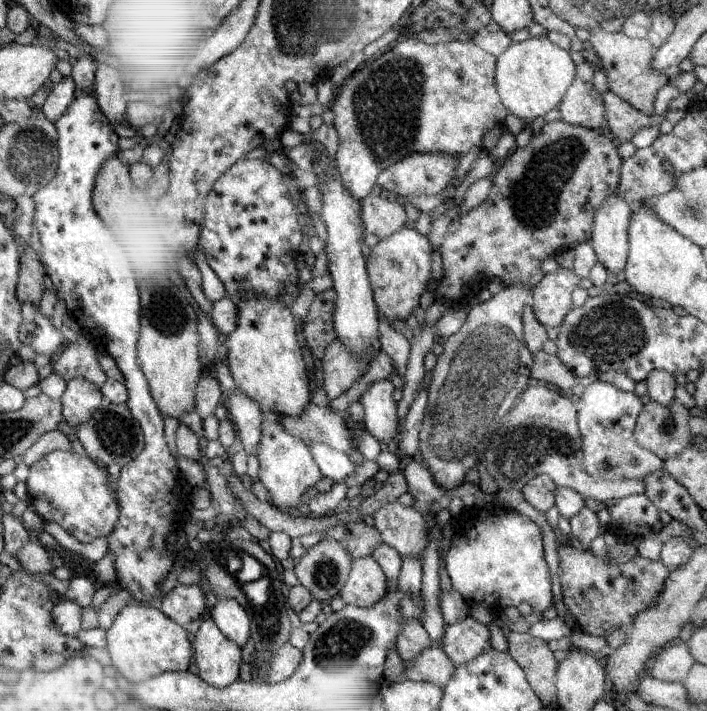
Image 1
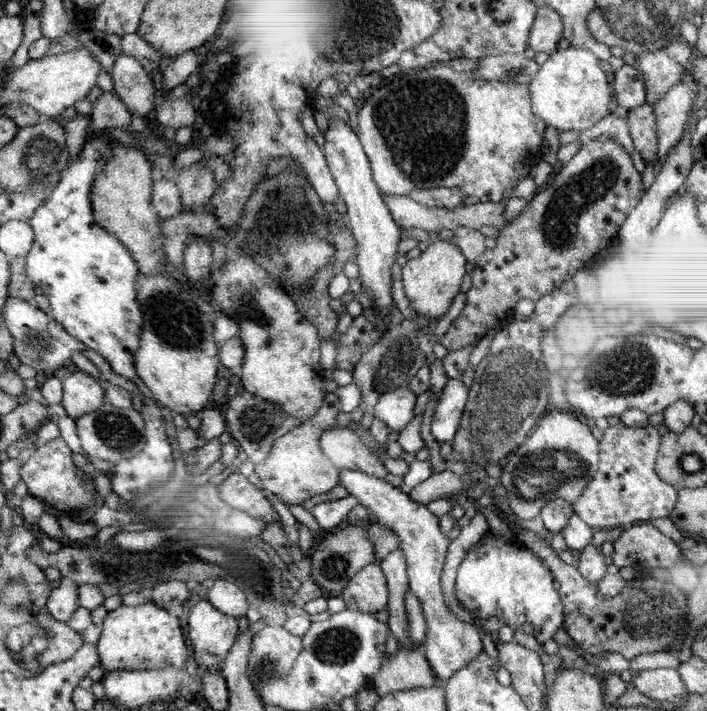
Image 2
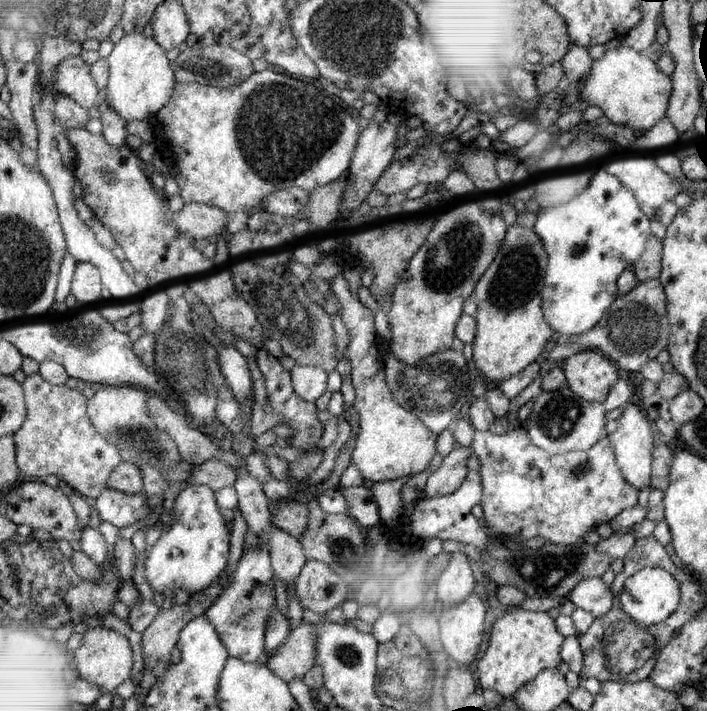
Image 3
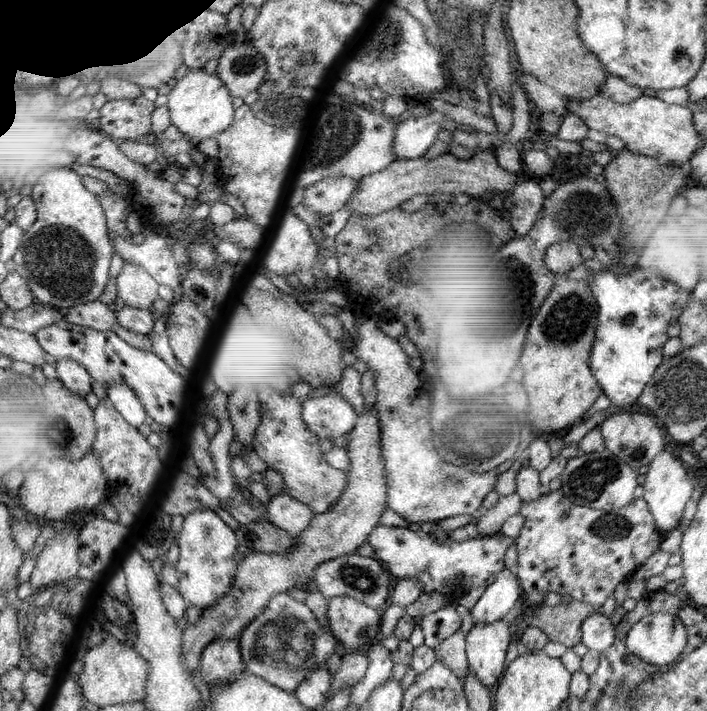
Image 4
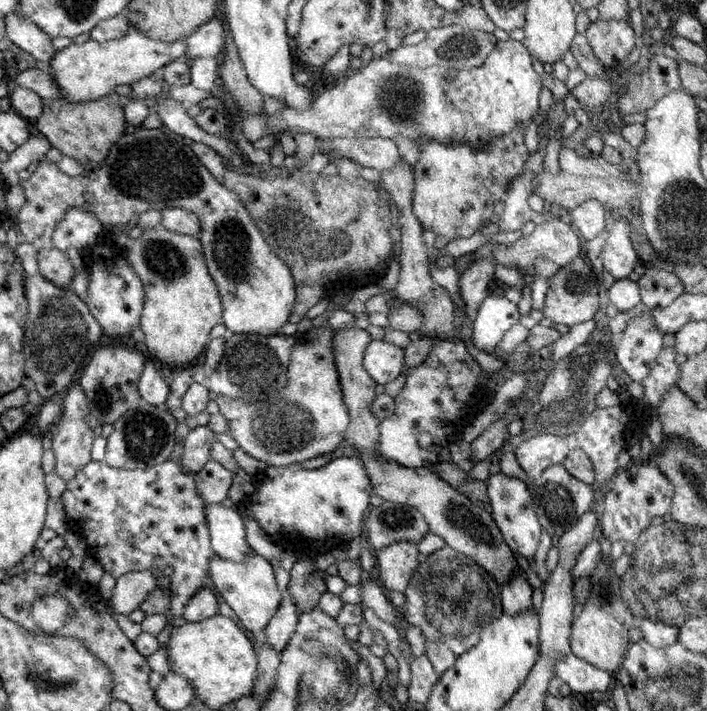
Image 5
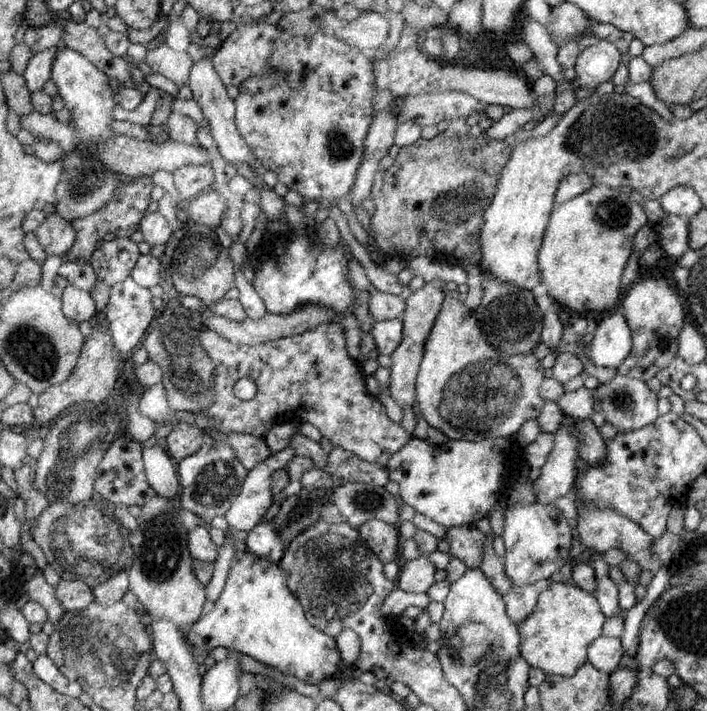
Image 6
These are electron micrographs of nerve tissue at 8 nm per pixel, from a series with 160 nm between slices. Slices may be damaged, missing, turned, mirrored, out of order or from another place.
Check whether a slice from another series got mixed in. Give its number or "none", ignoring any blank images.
none

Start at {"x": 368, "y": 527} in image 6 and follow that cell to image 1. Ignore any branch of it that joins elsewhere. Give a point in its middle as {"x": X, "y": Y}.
{"x": 364, "y": 585}

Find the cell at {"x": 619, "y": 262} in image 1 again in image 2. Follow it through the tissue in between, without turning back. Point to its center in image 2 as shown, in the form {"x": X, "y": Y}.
{"x": 634, "y": 237}

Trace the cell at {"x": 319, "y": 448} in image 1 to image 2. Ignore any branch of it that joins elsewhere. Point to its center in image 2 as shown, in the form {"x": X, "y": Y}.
{"x": 448, "y": 644}

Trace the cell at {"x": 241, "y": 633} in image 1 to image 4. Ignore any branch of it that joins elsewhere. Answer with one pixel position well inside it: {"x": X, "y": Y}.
{"x": 501, "y": 597}

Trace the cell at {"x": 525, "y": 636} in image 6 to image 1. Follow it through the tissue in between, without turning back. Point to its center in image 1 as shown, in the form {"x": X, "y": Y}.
{"x": 142, "y": 642}

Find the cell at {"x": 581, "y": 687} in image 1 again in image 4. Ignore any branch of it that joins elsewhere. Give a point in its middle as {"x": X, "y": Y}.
{"x": 114, "y": 675}

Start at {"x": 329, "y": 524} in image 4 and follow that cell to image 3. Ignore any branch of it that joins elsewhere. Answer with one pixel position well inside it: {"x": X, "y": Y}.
{"x": 158, "y": 640}

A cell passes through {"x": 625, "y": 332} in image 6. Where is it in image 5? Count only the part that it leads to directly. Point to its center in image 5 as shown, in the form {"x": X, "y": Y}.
{"x": 152, "y": 390}

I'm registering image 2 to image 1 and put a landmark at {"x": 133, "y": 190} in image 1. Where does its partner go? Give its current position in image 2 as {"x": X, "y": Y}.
{"x": 146, "y": 209}

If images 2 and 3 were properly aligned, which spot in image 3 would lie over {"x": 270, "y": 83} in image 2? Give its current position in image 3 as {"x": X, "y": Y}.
{"x": 443, "y": 118}

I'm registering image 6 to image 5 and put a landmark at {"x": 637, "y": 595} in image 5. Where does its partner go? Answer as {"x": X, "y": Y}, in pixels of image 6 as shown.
{"x": 127, "y": 565}

